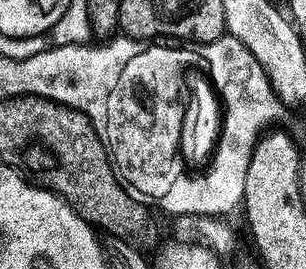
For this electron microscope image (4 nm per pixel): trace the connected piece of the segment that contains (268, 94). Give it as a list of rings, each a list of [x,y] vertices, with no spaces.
[[[224,35],[212,44],[211,51],[233,51],[233,73],[241,73],[241,89],[249,89],[249,97],[243,97],[245,93],[241,93],[241,117],[237,117],[235,123],[231,117],[231,123],[223,125],[216,152],[206,167],[192,172],[195,173],[193,175],[184,173],[177,179],[168,195],[157,201],[157,207],[165,214],[173,216],[173,219],[224,218],[231,216],[235,209],[240,210],[244,204],[249,165],[252,164],[261,132],[265,129],[263,127],[283,110],[282,102],[275,93],[267,71],[241,41]]]

